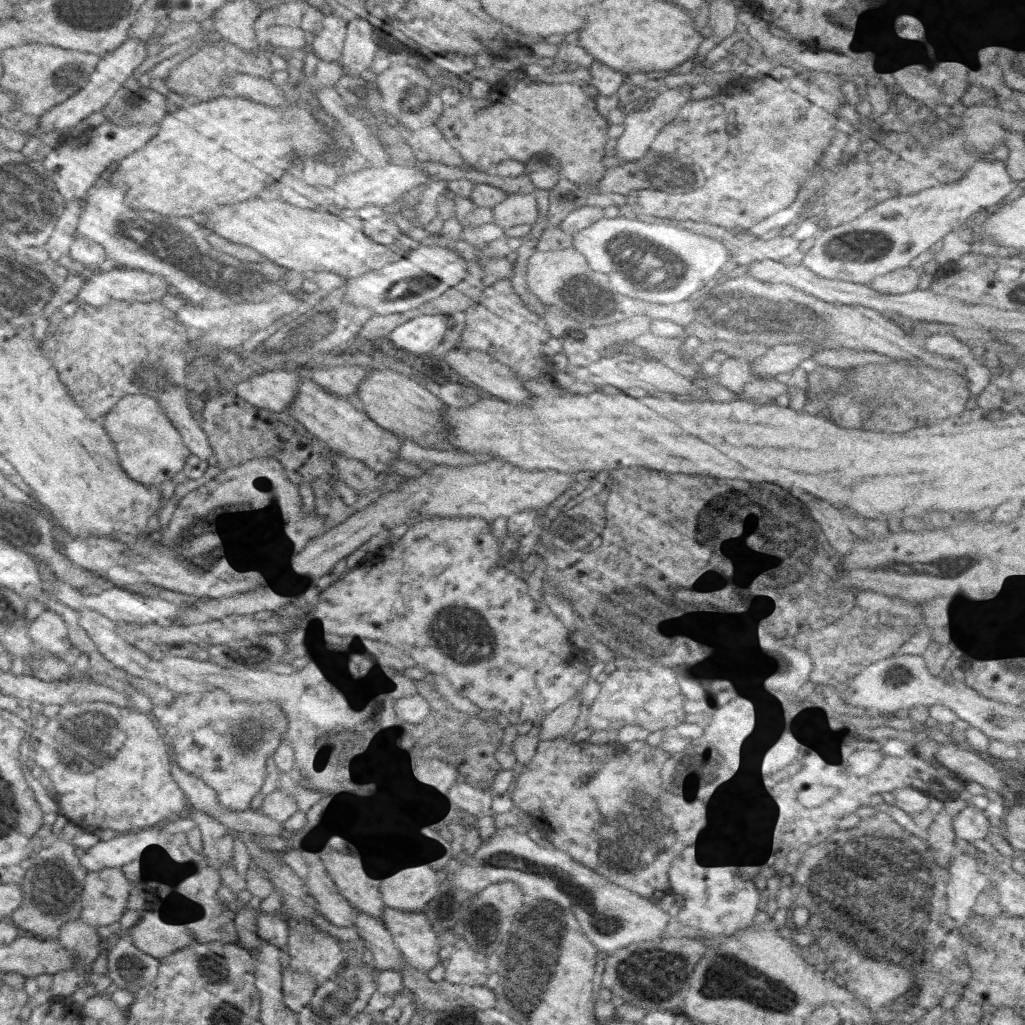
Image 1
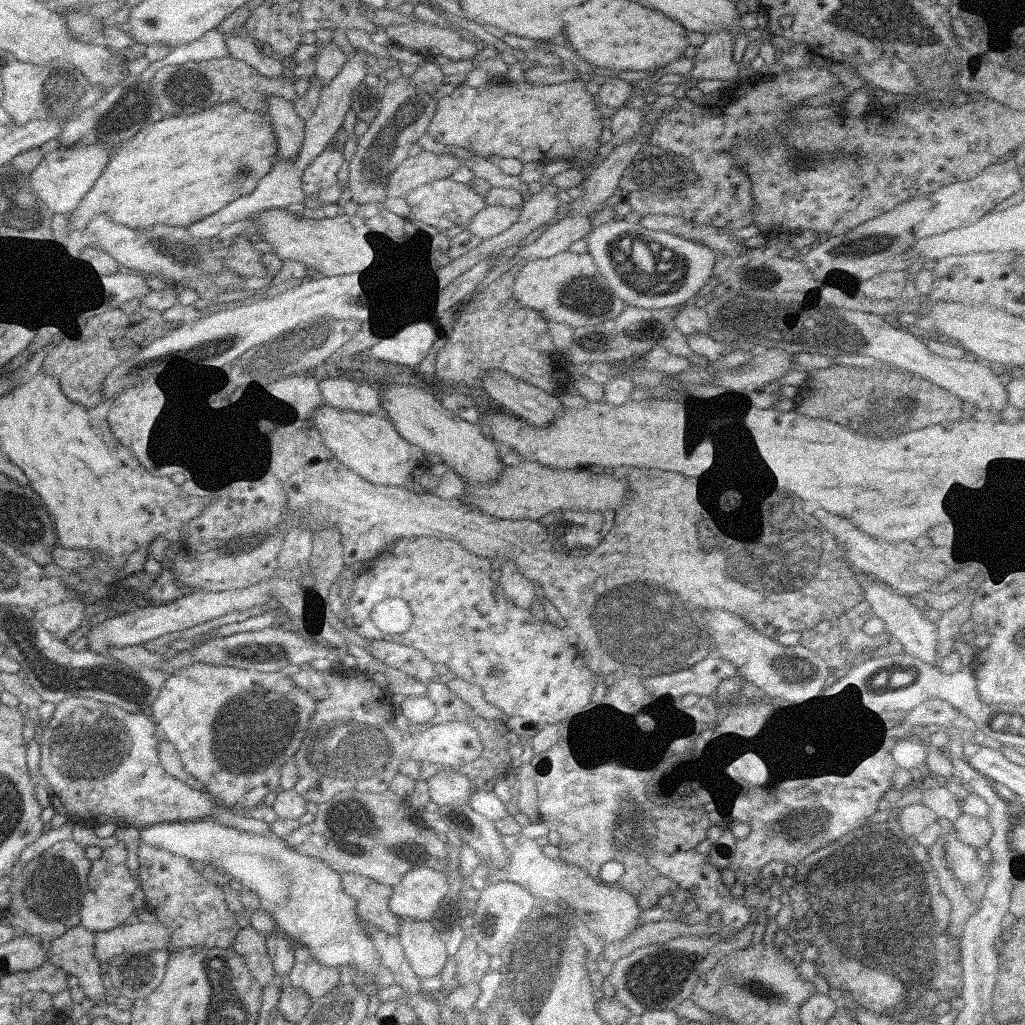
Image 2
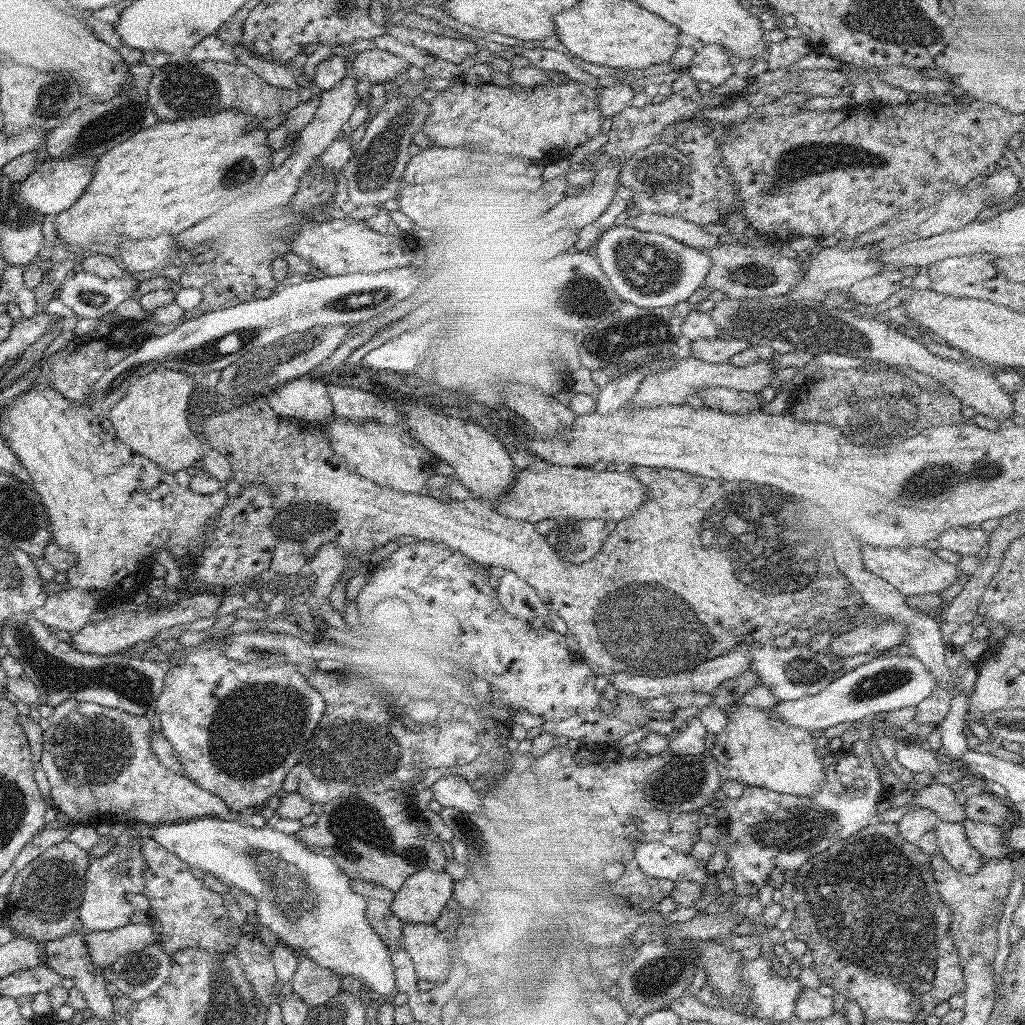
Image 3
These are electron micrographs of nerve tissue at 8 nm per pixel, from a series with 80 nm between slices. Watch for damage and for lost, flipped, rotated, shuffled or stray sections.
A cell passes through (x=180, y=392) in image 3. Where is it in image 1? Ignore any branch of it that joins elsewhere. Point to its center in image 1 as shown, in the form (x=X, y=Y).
(x=150, y=451)

